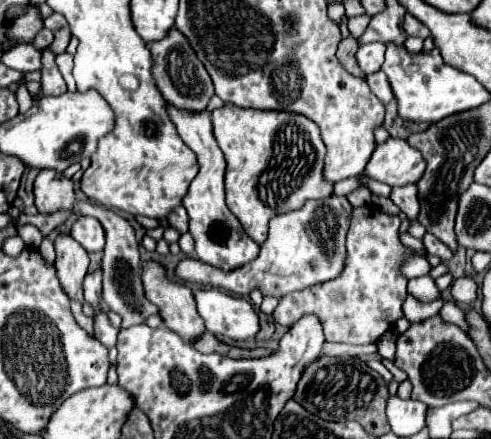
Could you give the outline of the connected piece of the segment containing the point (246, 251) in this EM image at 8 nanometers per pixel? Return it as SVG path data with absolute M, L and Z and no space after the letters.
M172 105L168 107L168 113L178 129L178 135L194 151L196 161L198 161L198 175L192 179L188 193L182 199L182 205L190 217L190 233L196 241L196 257L202 263L212 265L222 271L232 271L232 269L238 269L238 267L254 261L258 257L260 247L254 241L250 241L250 237L244 235L238 219L230 213L230 209L224 203L226 161L214 141L210 115L198 113L198 117L188 117L190 113L178 113L178 109L174 109Z

